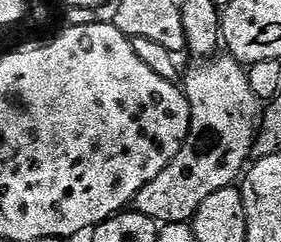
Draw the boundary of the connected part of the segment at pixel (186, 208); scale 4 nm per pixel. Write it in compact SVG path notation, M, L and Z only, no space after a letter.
M221 53L196 65L198 67L183 75L183 90L191 109L189 136L167 169L148 183L135 200L136 211L161 225L189 223L211 193L234 186L242 178L253 153L253 140L257 137L263 114L262 100L251 93L248 70L232 55Z

